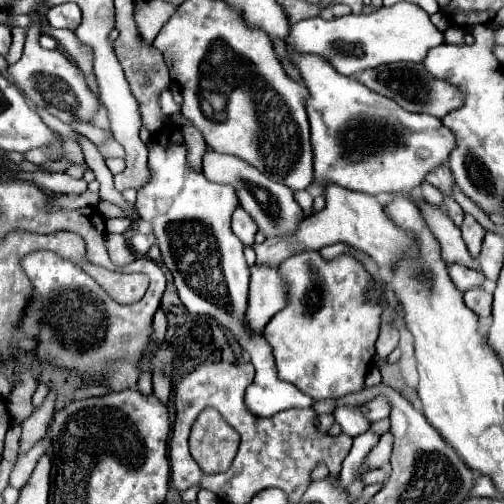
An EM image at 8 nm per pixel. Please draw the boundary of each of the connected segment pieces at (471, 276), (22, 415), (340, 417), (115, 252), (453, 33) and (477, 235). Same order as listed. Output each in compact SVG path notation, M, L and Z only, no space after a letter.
M451 264L449 266L449 276L451 276L453 284L461 292L467 292L471 288L483 286L483 282L485 282L485 276L481 272L471 272L467 266L459 266L459 264Z
M21 370L19 384L7 396L7 408L15 422L21 423L34 411L32 396L37 388L37 382L29 370Z
M341 406L341 408L335 410L333 416L335 416L337 424L341 426L341 430L343 430L345 434L349 434L351 438L367 432L369 422L367 422L365 416L361 414L359 406L357 406L357 408L345 408L345 406Z
M107 234L107 250L111 258L123 258L123 262L135 260L135 254L133 250L129 250L129 244L123 234Z
M449 26L447 30L445 30L445 42L447 44L465 44L465 32L463 32L463 28L459 28L459 26Z
M465 216L463 224L461 224L461 232L463 232L463 240L467 244L469 254L473 254L473 258L477 258L477 254L481 252L481 242L485 238L485 230L483 226L473 218L473 216Z

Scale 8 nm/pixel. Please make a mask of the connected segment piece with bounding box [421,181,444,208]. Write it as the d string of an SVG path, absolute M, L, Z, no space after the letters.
M424 181L421 184L421 189L422 189L423 198L425 199L426 202L429 202L430 204L435 204L441 208L444 207L443 195L439 190L437 190L435 187L433 187L426 181Z

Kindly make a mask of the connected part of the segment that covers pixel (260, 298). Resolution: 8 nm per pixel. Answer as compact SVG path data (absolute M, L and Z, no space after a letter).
M253 266L245 312L245 322L249 322L253 334L261 334L269 318L273 318L273 314L277 314L285 304L285 282L281 280L279 270L267 266Z

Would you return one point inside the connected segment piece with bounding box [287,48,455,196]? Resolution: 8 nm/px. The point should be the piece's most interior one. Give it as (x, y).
(361, 140)

